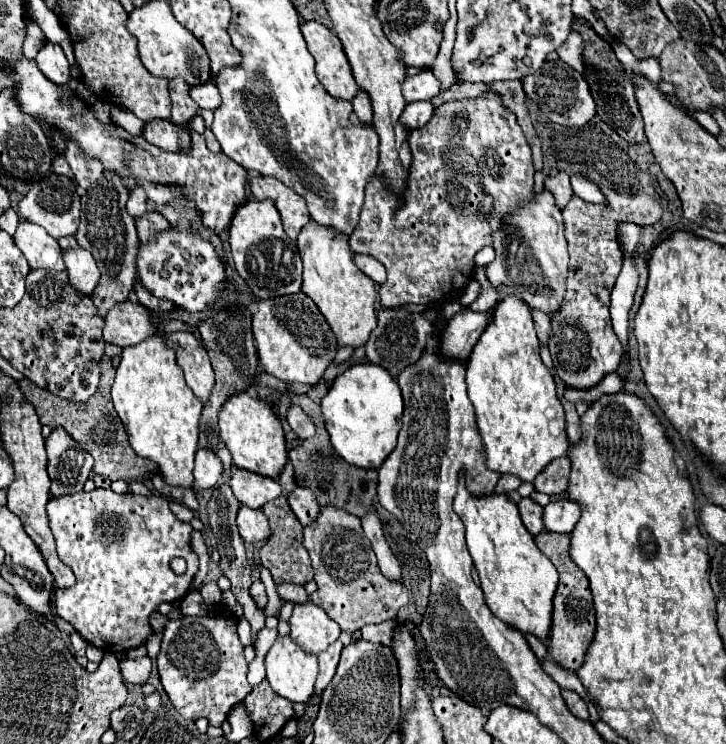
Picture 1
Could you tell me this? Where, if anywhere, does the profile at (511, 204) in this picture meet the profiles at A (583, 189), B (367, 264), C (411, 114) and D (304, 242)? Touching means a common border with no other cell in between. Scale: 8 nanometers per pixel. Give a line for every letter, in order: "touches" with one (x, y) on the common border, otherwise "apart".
A: apart
B: touches (380, 262)
C: touches (426, 123)
D: touches (349, 246)

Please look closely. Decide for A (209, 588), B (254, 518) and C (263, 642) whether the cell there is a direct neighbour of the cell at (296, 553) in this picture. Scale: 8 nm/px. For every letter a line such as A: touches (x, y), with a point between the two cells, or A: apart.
A: apart
B: touches (268, 522)
C: apart

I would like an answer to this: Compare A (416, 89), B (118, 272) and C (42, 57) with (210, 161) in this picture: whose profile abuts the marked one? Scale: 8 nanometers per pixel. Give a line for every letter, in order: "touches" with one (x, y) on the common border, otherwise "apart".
A: apart
B: touches (118, 178)
C: touches (44, 74)

